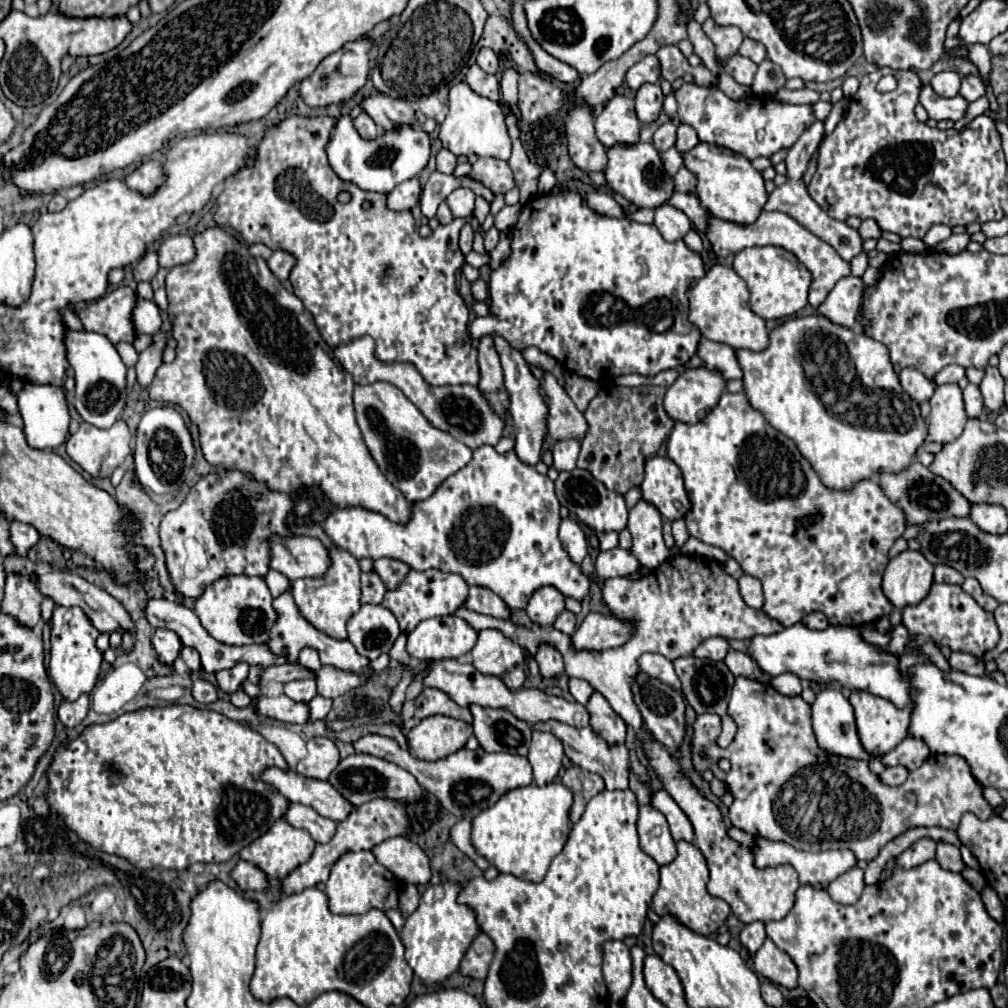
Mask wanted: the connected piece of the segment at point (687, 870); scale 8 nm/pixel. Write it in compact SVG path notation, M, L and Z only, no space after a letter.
M678 842L678 856L660 868L660 888L656 890L652 898L652 910L658 916L674 916L682 926L690 928L696 934L702 936L714 936L716 930L726 922L730 914L730 906L708 894L706 884L708 884L708 866L702 856L702 852L688 842Z

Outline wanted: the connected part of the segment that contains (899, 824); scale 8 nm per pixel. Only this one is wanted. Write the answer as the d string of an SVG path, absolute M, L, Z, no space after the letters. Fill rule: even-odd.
M738 676L732 688L728 714L738 726L728 748L718 748L716 744L722 732L720 716L696 716L692 766L696 772L710 770L726 784L728 792L734 796L728 808L730 822L746 834L760 834L806 852L848 848L858 860L868 862L878 856L882 846L910 828L940 826L956 830L964 812L974 812L980 820L992 816L992 806L984 800L982 786L960 756L934 754L918 770L912 770L902 786L890 788L868 768L868 762L852 760L850 770L848 758L834 758L818 746L812 730L810 704L804 702L802 696L782 696L770 684ZM702 752L708 754L708 760L702 758ZM718 758L728 758L732 762L728 774L720 772L716 766ZM786 782L792 786L792 790L788 790L788 802L780 796Z

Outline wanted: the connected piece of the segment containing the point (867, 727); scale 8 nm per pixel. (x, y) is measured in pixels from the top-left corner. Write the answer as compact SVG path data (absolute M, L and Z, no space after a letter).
M852 690L850 692L850 704L854 706L856 728L858 728L860 740L864 744L864 748L872 756L884 756L886 752L890 752L894 746L898 746L908 736L910 708L914 708L914 704L908 704L904 708L898 708L890 700L882 700L880 696L874 696L874 694L866 692L866 690Z

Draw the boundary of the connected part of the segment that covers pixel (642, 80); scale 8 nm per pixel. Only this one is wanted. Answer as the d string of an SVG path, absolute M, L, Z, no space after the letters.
M644 56L626 72L626 82L632 90L638 90L642 84L656 84L660 80L660 64L656 56Z

